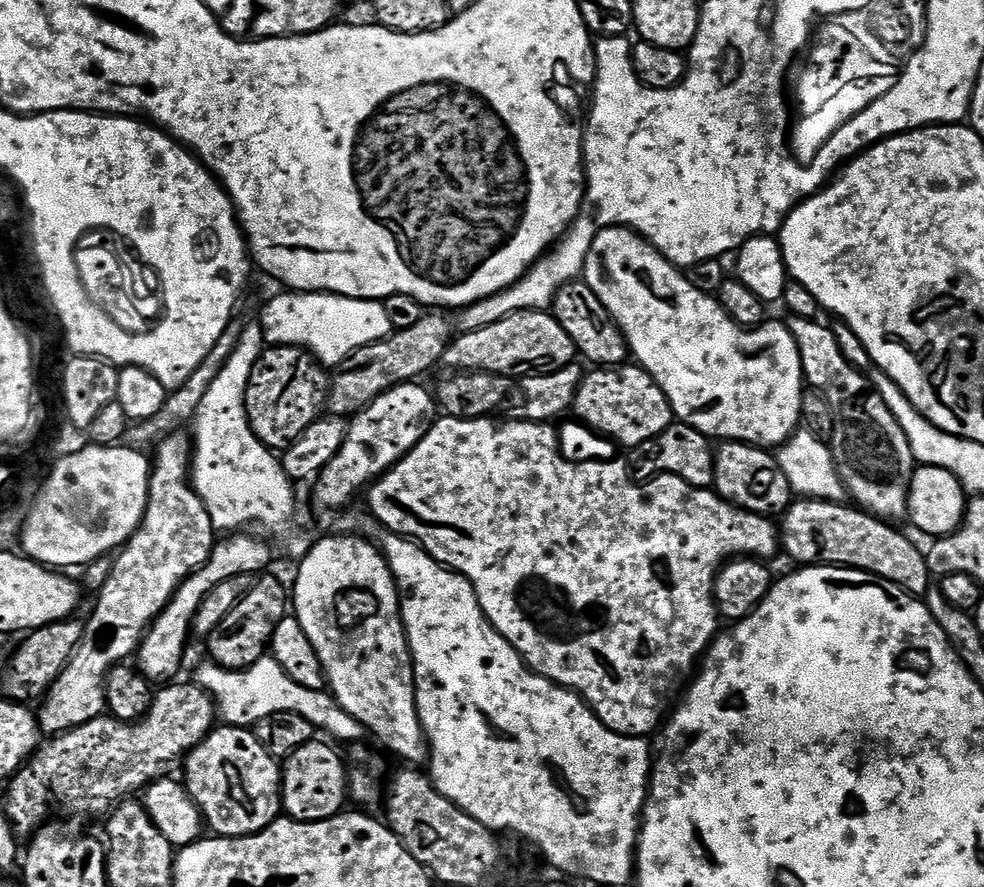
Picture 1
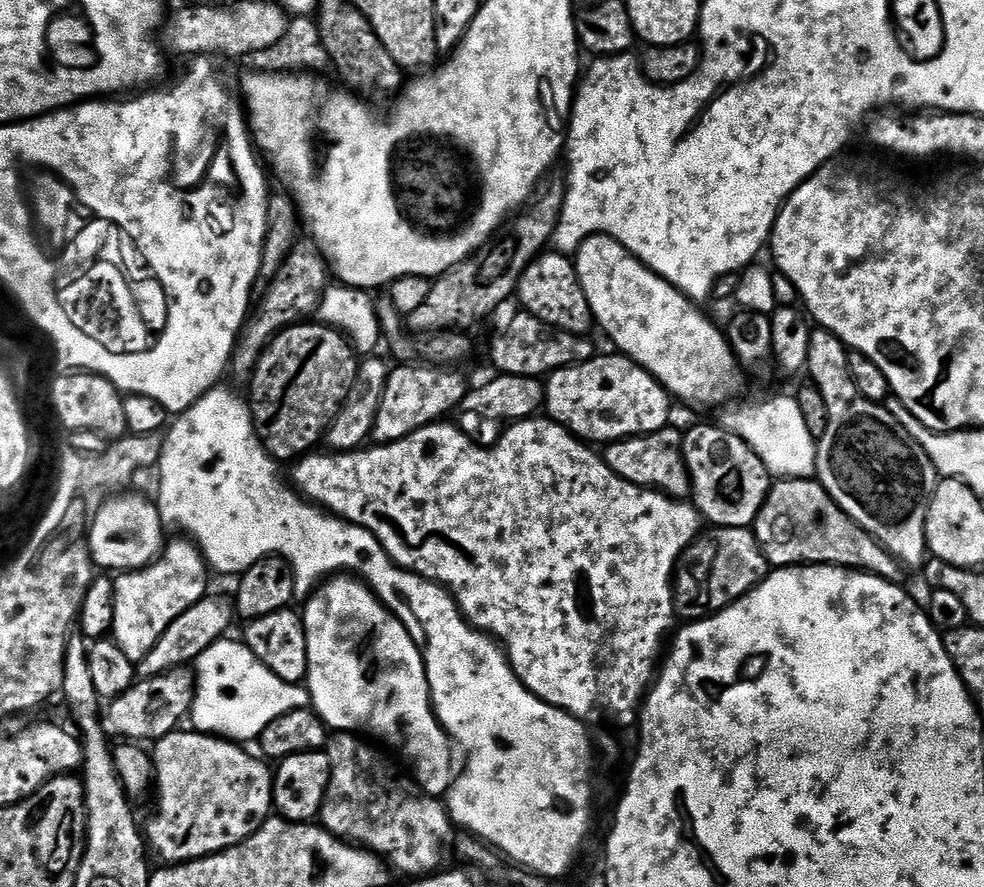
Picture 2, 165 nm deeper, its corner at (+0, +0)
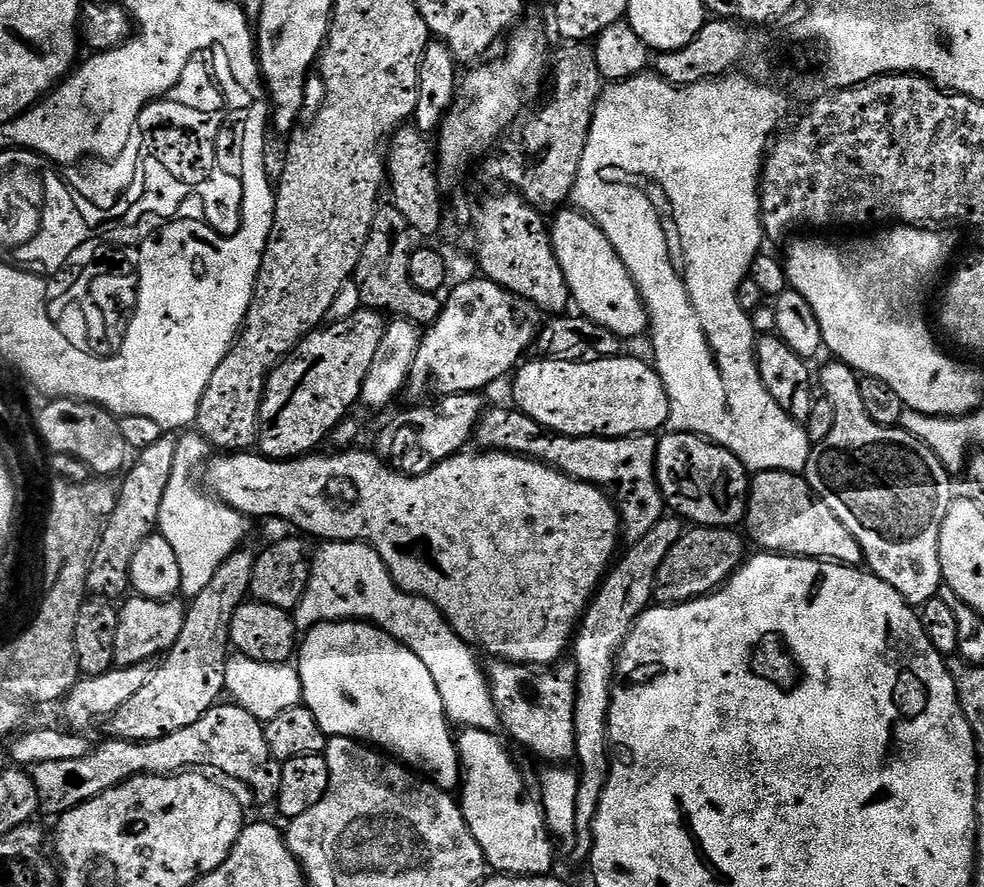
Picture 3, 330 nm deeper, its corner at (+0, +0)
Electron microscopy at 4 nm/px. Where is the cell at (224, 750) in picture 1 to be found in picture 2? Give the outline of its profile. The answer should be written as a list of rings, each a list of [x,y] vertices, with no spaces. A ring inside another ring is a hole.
[[[177,730],[166,734],[161,740],[155,741],[154,747],[151,749],[150,755],[154,765],[154,794],[156,792],[156,813],[152,816],[152,821],[146,826],[146,843],[147,847],[156,856],[168,866],[175,866],[178,864],[186,864],[190,860],[200,860],[203,856],[212,856],[216,852],[225,852],[228,848],[233,848],[236,844],[241,844],[246,837],[253,836],[260,825],[265,820],[273,815],[274,805],[272,803],[272,781],[274,779],[273,773],[270,771],[269,765],[263,759],[255,760],[250,753],[247,752],[248,748],[241,746],[228,739],[221,739],[217,735],[204,735],[195,730]]]

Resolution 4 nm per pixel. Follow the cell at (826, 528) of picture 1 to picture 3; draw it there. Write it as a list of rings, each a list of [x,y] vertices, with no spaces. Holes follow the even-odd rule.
[[[794,472],[755,473],[748,486],[748,512],[744,515],[743,523],[748,524],[747,539],[751,543],[753,540],[758,546],[757,549],[765,552],[777,556],[802,556],[805,560],[823,560],[849,566],[864,564],[864,551],[862,546],[858,546],[854,534],[850,534],[850,530],[846,530],[846,526],[838,522],[830,506],[817,501],[816,493],[803,475]]]

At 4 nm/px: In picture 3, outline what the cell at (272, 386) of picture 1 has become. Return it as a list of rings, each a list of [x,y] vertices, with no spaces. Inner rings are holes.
[[[371,310],[359,311],[345,320],[338,321],[337,324],[329,323],[311,332],[268,375],[268,384],[264,387],[264,397],[260,403],[258,448],[269,460],[295,460],[315,453],[319,449],[316,447],[323,440],[325,443],[334,429],[351,413],[348,411],[354,406],[357,407],[362,382],[366,382],[370,362],[374,362],[378,342],[382,342],[382,334],[386,327],[385,317],[381,313]]]

